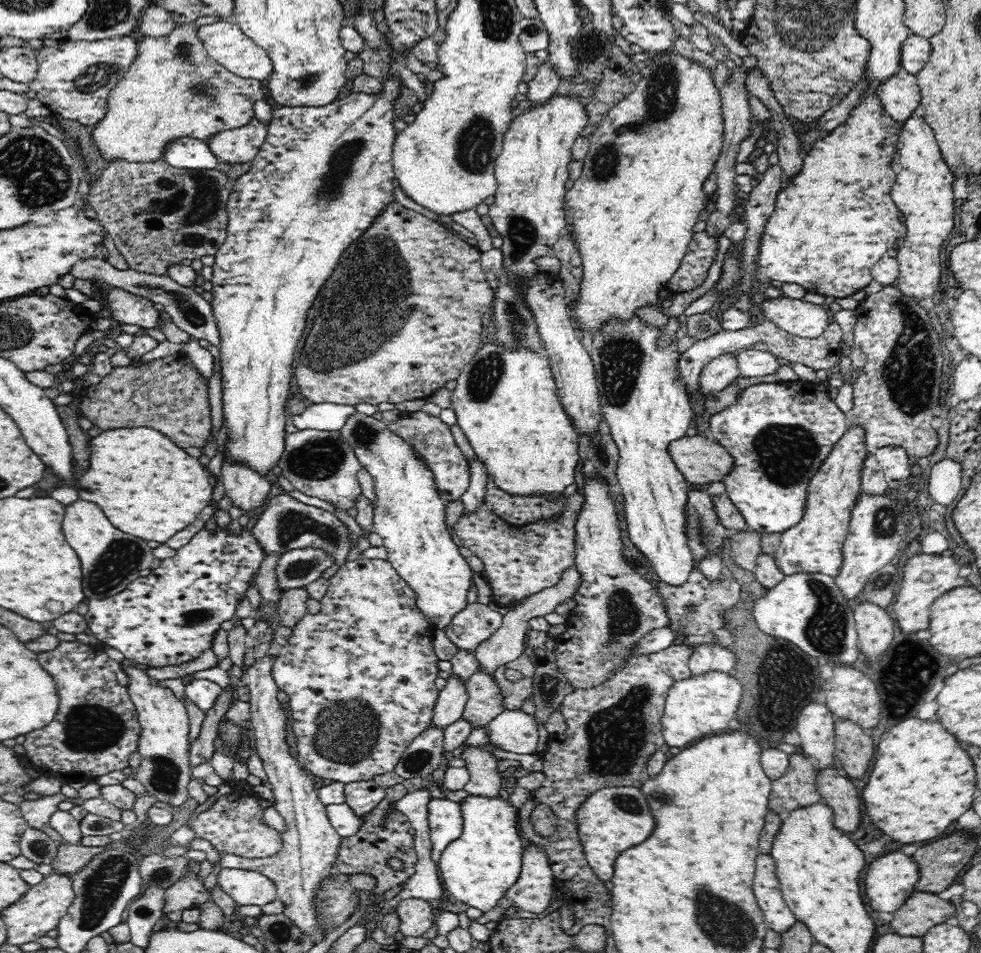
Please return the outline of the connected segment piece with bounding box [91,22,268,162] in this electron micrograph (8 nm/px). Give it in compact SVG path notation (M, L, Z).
M195 22L175 24L168 36L144 36L138 40L139 54L136 61L109 92L107 111L91 131L91 136L104 160L156 162L163 160L162 154L172 140L190 136L204 141L218 132L240 128L255 118L255 104L259 100L268 99L264 82L234 75L210 59L197 35L197 28Z

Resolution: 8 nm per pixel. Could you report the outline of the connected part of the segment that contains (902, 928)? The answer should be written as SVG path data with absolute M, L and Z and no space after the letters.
M914 892L906 904L894 914L890 922L894 933L900 936L924 936L928 928L942 924L954 914L954 906L940 900L936 894Z

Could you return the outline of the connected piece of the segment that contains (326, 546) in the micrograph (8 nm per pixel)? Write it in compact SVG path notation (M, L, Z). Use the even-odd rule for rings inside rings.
M287 494L274 496L267 499L263 512L252 528L251 532L260 547L266 554L282 556L288 550L294 548L319 548L329 554L335 564L342 566L348 558L348 552L353 547L351 531L338 517L329 511L304 504Z

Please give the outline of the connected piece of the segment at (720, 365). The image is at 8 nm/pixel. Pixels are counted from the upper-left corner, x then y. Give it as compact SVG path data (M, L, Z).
M724 353L711 360L700 373L698 393L705 398L716 395L740 377L740 371L736 360L736 353Z

